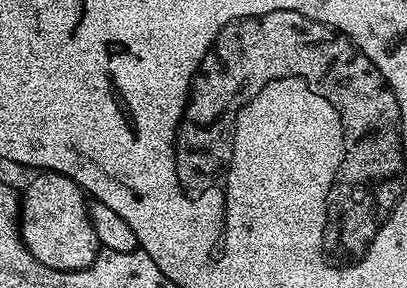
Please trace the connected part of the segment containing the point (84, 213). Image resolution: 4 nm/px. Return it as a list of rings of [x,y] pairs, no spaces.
[[[41,171],[22,190],[18,227],[24,245],[42,262],[42,266],[77,272],[96,261],[102,249],[98,234],[94,234],[92,216],[88,212],[89,201],[84,189],[57,172]]]

